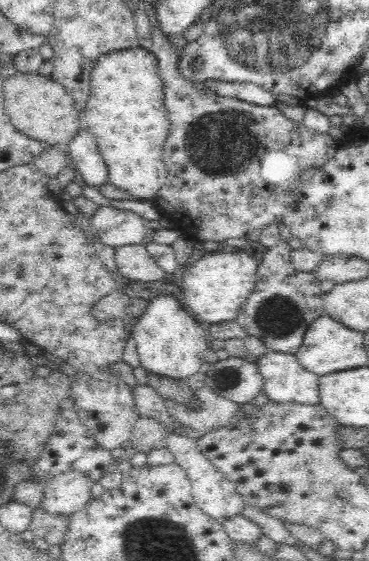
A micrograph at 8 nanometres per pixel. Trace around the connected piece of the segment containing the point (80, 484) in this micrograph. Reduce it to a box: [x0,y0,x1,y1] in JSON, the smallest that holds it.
[40,471,93,516]

